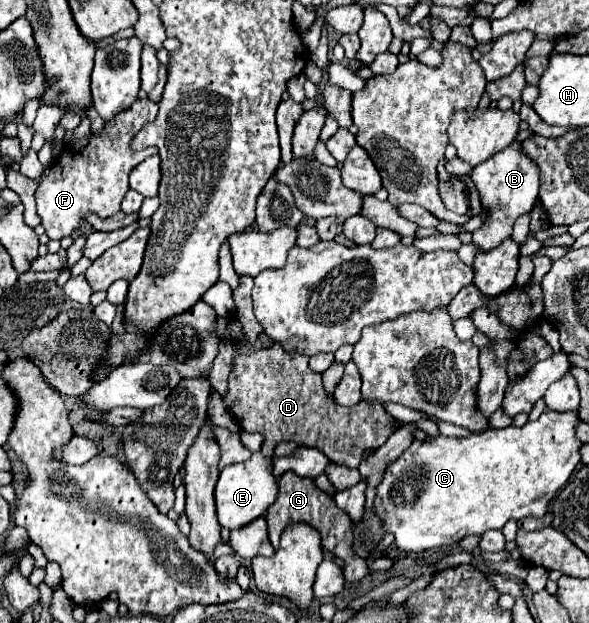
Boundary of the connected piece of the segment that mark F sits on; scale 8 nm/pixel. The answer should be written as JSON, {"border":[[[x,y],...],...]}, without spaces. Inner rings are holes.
{"border":[[[138,99],[126,111],[118,113],[114,121],[106,121],[100,133],[90,133],[84,139],[76,139],[68,143],[61,156],[51,166],[49,179],[40,179],[46,169],[42,167],[34,151],[20,161],[20,173],[38,183],[34,195],[36,207],[38,207],[38,215],[42,217],[46,235],[50,239],[62,239],[72,235],[80,227],[88,211],[96,211],[102,219],[120,211],[120,203],[126,191],[130,189],[128,187],[130,171],[146,157],[158,153],[156,147],[148,147],[144,151],[128,149],[128,141],[142,129],[142,125],[156,119],[156,109],[158,105],[154,101]]]}

